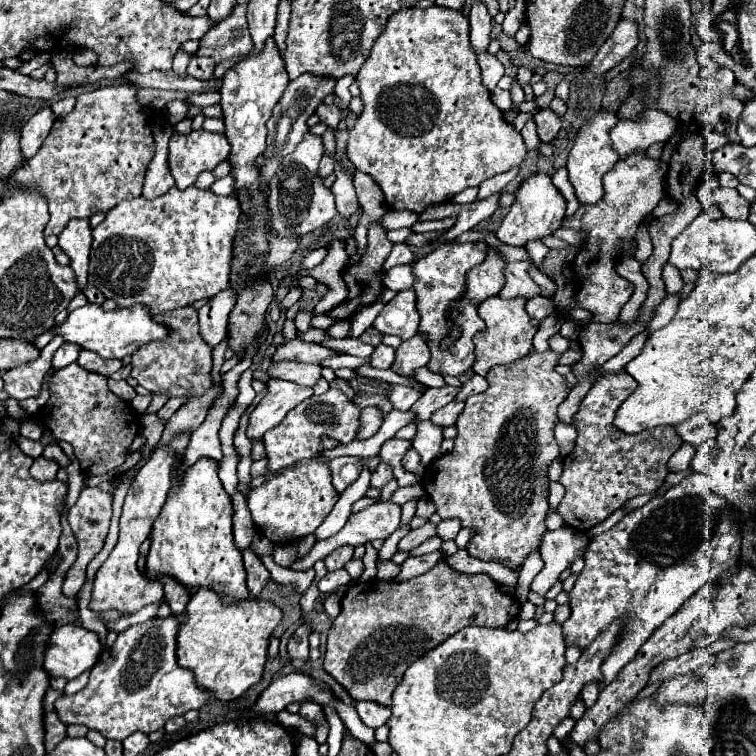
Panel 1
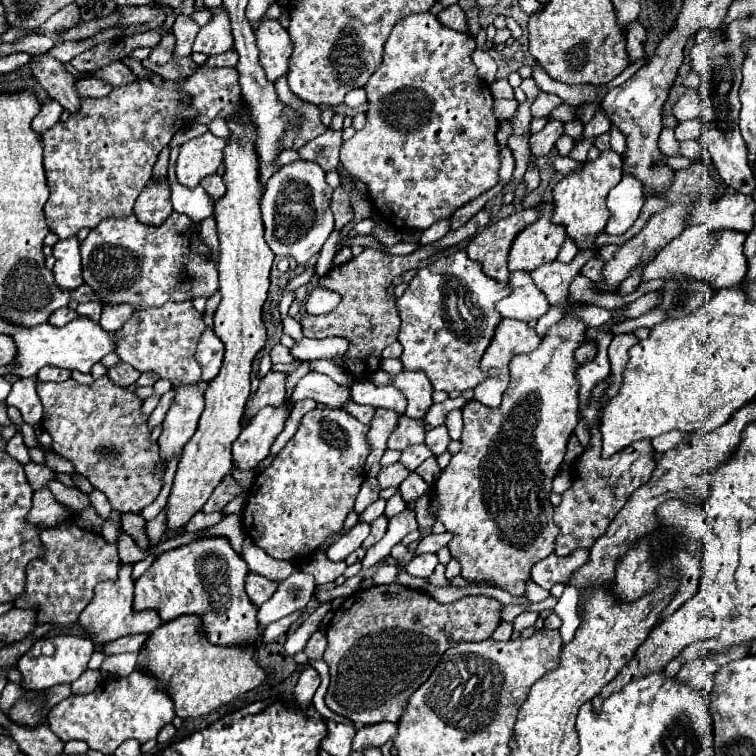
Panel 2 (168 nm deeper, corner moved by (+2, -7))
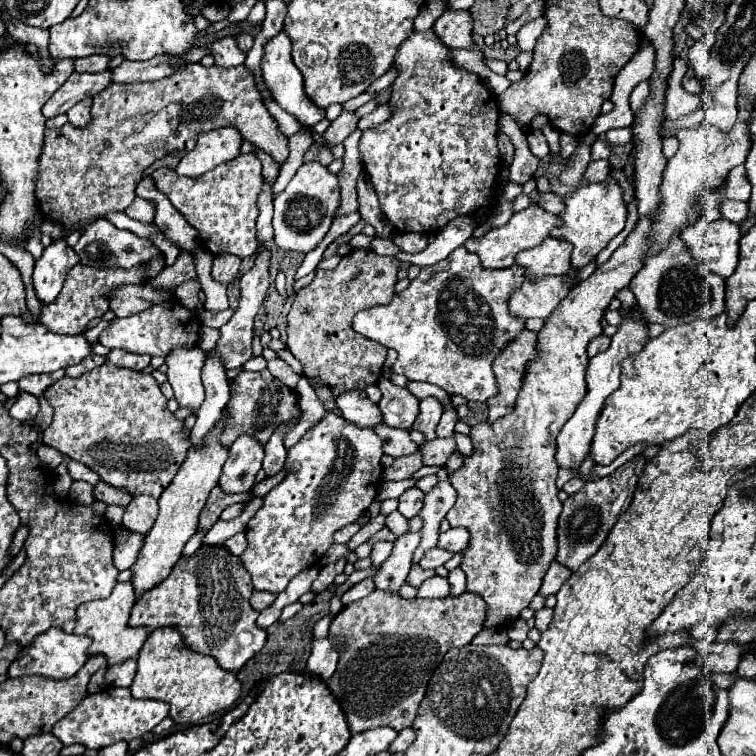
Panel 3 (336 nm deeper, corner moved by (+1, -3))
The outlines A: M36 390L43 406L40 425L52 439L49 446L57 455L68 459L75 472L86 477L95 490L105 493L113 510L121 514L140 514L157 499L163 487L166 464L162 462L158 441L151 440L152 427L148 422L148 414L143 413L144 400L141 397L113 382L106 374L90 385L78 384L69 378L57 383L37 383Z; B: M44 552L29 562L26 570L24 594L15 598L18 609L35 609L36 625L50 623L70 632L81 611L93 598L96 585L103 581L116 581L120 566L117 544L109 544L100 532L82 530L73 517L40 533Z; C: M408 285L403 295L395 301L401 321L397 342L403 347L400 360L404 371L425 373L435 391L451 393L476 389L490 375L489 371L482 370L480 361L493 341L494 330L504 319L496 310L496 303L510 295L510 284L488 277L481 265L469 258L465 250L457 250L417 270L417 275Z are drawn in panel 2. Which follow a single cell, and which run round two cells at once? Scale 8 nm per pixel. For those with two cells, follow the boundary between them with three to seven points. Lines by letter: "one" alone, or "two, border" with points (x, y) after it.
A: one
B: one
C: one

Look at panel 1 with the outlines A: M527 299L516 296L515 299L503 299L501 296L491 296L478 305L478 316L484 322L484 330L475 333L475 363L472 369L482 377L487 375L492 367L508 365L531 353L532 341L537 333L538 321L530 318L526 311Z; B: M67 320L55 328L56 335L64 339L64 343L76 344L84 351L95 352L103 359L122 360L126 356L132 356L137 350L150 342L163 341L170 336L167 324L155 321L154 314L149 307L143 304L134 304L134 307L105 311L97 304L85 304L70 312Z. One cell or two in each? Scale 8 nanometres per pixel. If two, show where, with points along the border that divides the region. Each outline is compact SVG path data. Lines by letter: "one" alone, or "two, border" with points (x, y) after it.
A: one
B: one

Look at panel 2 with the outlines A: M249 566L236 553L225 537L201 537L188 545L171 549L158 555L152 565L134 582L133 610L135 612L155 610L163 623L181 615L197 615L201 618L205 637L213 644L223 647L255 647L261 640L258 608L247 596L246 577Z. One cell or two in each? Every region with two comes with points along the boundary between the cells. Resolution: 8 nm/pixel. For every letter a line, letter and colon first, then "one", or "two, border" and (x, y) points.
A: one

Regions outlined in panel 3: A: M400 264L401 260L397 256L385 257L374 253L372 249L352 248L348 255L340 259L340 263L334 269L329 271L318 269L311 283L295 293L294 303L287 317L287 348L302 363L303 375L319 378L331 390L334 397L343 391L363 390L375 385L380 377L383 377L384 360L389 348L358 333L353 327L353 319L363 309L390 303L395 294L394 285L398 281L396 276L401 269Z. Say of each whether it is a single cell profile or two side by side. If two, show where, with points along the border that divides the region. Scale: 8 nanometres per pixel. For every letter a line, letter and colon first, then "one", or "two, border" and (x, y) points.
A: one

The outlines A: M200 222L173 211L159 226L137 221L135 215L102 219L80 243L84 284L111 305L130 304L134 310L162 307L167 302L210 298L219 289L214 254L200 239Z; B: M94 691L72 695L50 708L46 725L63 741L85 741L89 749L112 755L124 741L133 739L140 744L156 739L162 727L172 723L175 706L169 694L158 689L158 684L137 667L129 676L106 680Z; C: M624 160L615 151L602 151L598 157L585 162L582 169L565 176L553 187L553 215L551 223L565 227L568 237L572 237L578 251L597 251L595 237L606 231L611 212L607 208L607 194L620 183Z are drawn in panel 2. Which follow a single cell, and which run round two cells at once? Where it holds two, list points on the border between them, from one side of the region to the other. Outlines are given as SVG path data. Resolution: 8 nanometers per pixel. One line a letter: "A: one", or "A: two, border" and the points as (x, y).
A: one
B: one
C: one

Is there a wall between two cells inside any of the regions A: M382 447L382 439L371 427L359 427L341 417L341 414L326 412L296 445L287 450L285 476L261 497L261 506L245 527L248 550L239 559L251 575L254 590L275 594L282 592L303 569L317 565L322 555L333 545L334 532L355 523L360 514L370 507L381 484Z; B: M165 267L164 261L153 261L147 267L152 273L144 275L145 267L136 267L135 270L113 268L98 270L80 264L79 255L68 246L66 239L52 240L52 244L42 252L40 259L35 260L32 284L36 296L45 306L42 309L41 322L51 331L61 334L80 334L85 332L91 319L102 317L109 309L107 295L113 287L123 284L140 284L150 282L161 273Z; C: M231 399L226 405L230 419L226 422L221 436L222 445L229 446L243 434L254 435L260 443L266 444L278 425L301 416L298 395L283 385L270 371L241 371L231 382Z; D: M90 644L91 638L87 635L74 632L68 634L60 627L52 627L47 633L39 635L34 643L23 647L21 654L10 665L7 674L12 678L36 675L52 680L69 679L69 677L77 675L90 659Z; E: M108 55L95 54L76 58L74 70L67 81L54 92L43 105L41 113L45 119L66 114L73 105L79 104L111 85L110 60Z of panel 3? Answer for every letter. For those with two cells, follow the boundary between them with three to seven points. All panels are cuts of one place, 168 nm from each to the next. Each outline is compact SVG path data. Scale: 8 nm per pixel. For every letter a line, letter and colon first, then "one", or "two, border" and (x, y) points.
A: one
B: two, border (79, 264), (65, 277), (57, 297), (45, 304)
C: one
D: one
E: two, border (109, 70), (99, 72), (75, 71)

